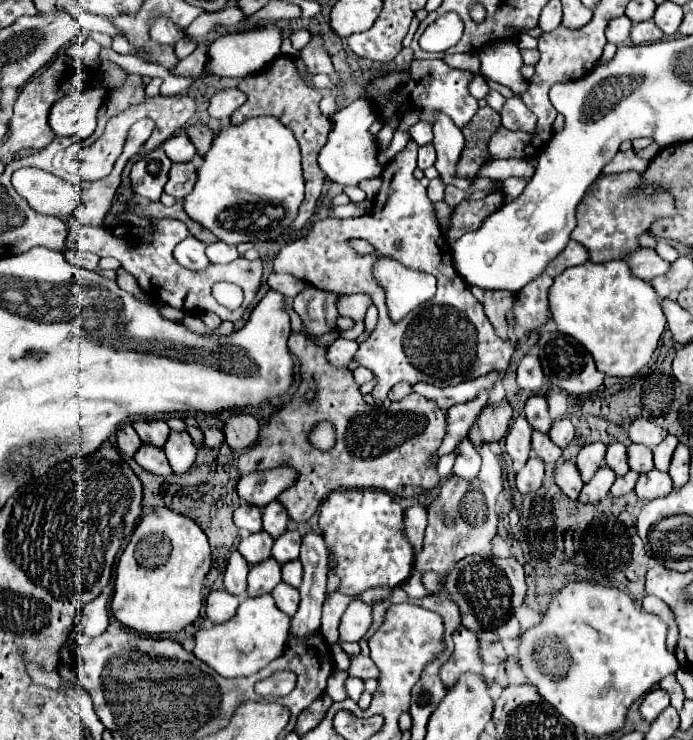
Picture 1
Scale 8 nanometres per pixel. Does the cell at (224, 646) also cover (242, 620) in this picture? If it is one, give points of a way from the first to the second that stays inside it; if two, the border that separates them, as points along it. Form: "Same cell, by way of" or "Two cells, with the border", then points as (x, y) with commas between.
Same cell, by way of (233, 632)

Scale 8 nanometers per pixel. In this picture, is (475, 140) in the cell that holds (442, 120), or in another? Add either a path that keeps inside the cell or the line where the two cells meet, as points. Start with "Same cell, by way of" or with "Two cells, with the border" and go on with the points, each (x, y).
Two cells, with the border (461, 129), (465, 138), (465, 146), (458, 163), (455, 165), (455, 175), (458, 178), (465, 178), (471, 183)

